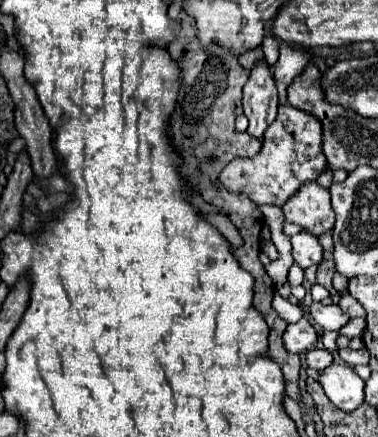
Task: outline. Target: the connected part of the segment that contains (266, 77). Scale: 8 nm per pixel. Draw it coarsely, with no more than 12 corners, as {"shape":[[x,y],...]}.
{"shape":[[266,59],[244,85],[248,133],[262,137],[276,119],[278,91]]}

